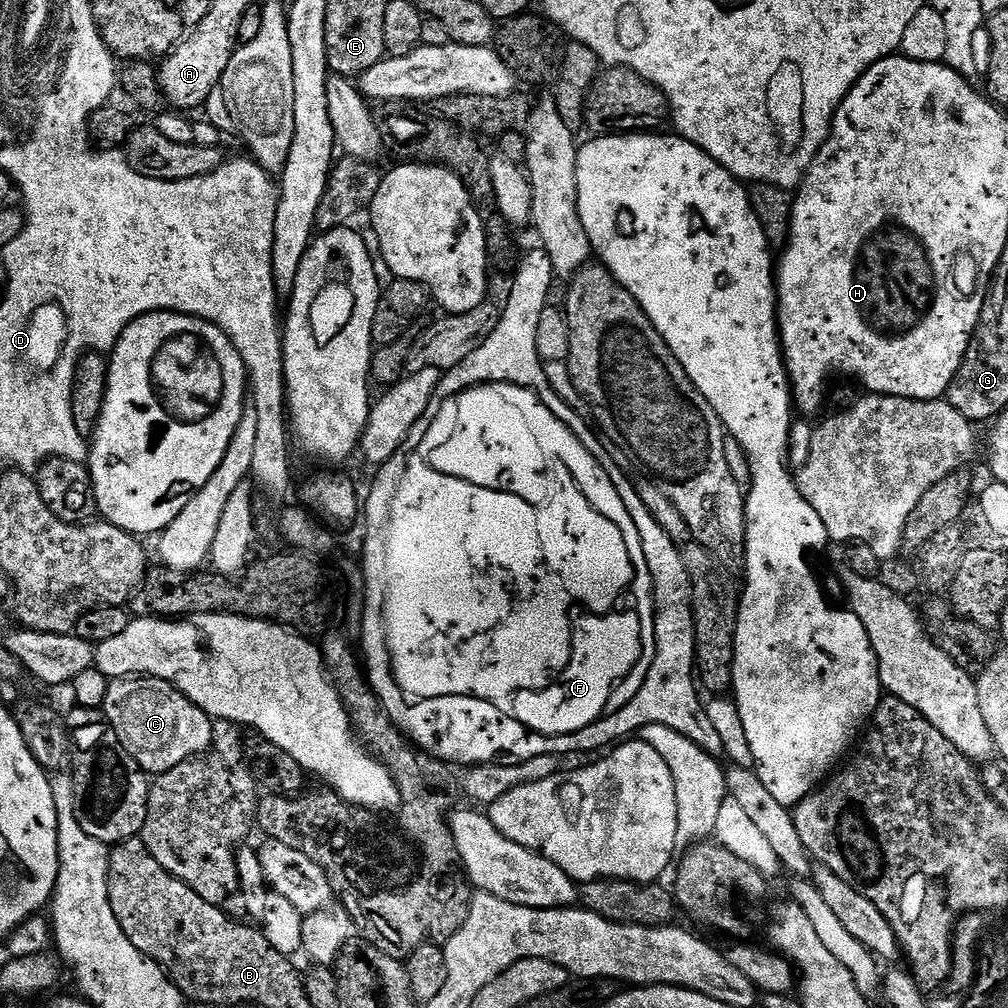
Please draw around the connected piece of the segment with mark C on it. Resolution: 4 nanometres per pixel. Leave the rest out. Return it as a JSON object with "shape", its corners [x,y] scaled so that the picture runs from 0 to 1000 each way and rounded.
{"shape":[[[115,673],[110,676],[105,685],[105,696],[101,703],[103,713],[117,728],[117,736],[137,756],[137,760],[144,768],[158,768],[173,764],[186,754],[201,751],[211,741],[210,729],[211,713],[205,710],[192,696],[188,696],[169,677],[154,673]]]}

